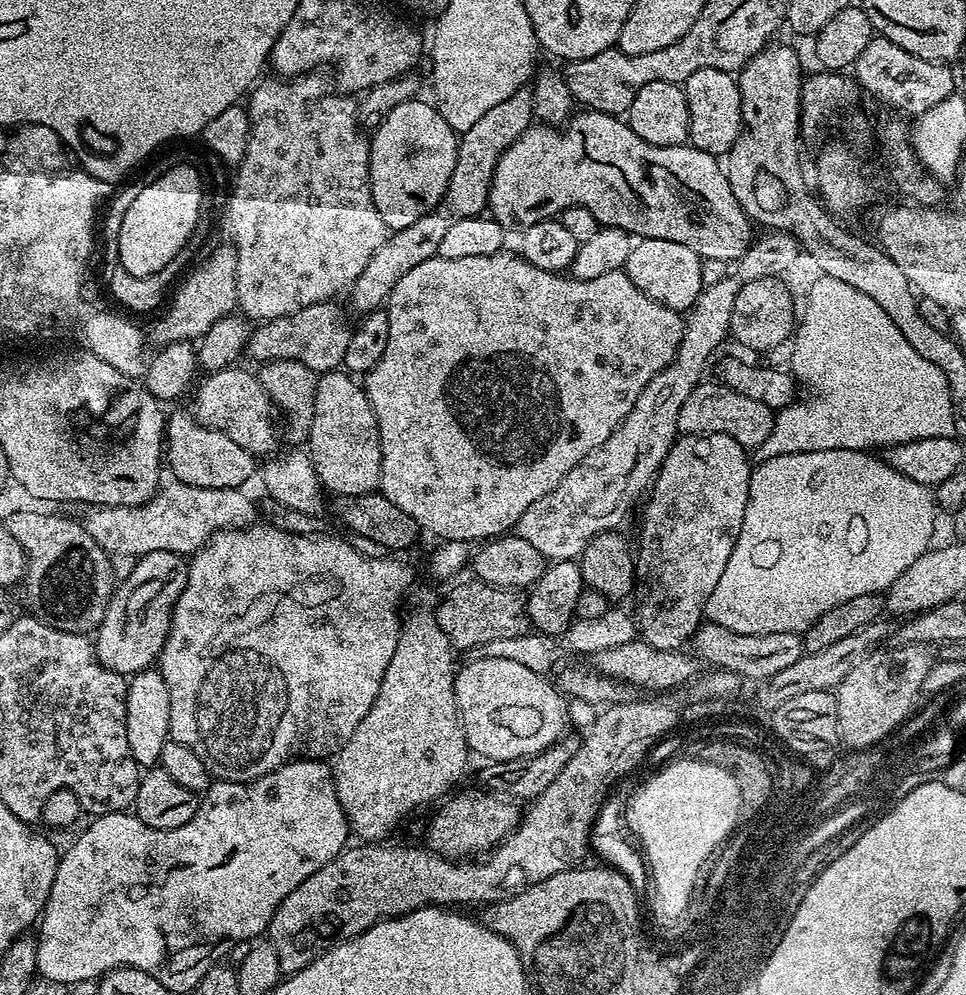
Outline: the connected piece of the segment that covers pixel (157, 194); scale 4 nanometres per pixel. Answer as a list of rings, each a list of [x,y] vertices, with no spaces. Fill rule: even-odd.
[[[178,164],[170,170],[166,170],[160,178],[154,179],[154,182],[140,184],[138,198],[126,210],[125,218],[122,220],[121,229],[114,243],[114,249],[120,255],[119,267],[125,268],[135,276],[154,274],[158,270],[162,270],[162,266],[166,266],[166,262],[170,262],[170,258],[174,258],[174,254],[178,254],[178,250],[182,250],[182,246],[186,246],[186,242],[198,222],[199,212],[206,204],[204,202],[204,184],[200,181],[200,175],[202,175],[201,169],[194,165]]]

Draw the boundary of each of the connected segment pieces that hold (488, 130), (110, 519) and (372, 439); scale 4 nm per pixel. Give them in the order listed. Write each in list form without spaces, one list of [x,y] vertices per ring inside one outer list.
[[[523,87],[510,94],[510,98],[498,102],[498,106],[492,107],[487,114],[482,114],[482,118],[478,118],[478,122],[474,122],[474,126],[470,126],[470,130],[459,137],[454,174],[450,174],[446,194],[442,194],[438,206],[430,210],[430,214],[422,214],[418,222],[389,234],[386,242],[382,242],[382,246],[374,250],[374,258],[370,258],[366,270],[362,270],[362,274],[358,274],[353,282],[350,295],[353,306],[360,314],[377,311],[387,301],[394,286],[402,282],[405,274],[410,274],[414,266],[434,258],[442,237],[456,223],[479,216],[487,209],[488,191],[498,158],[530,127],[533,120],[532,93],[527,87]]]
[[[165,483],[145,504],[133,508],[93,507],[89,511],[92,513],[83,517],[84,528],[106,553],[132,554],[139,558],[151,552],[195,554],[216,532],[225,532],[228,528],[246,528],[257,523],[256,508],[247,496],[247,491],[171,483]]]
[[[344,370],[325,372],[317,379],[316,397],[314,398],[314,424],[310,426],[310,434],[306,441],[307,455],[318,474],[321,485],[327,491],[329,488],[333,497],[361,496],[367,492],[377,491],[380,487],[382,446],[378,434],[378,422],[363,387],[357,381],[355,384],[351,379],[355,380]]]

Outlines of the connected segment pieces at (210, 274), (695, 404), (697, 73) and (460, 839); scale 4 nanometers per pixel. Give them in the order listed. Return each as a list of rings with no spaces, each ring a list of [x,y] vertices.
[[[231,243],[220,244],[204,261],[202,260],[183,277],[182,283],[175,289],[176,297],[175,292],[171,297],[172,309],[165,314],[164,321],[156,328],[156,336],[161,345],[176,341],[199,341],[200,337],[208,333],[210,326],[214,326],[214,322],[237,311],[238,258],[235,247]]]
[[[701,382],[696,389],[682,402],[682,410],[678,410],[678,429],[683,435],[690,434],[730,434],[734,442],[738,442],[746,450],[759,450],[762,442],[770,436],[774,426],[773,409],[762,402],[754,402],[754,398],[746,398],[746,394],[738,394],[738,390],[730,390],[724,383],[707,384]]]
[[[694,70],[682,85],[690,110],[688,138],[693,148],[717,158],[723,157],[734,146],[742,126],[742,98],[739,79],[731,72]]]
[[[491,790],[480,791],[484,792],[449,795],[439,805],[441,808],[437,810],[436,817],[428,824],[426,844],[431,851],[447,856],[453,862],[461,858],[476,858],[491,852],[495,845],[503,842],[516,829],[522,819],[521,805]]]

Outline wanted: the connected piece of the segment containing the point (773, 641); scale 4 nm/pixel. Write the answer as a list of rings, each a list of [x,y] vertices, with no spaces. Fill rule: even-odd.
[[[711,622],[702,623],[693,633],[690,648],[701,661],[709,660],[713,669],[727,670],[745,681],[756,680],[755,682],[768,681],[805,654],[801,633],[738,634]]]

